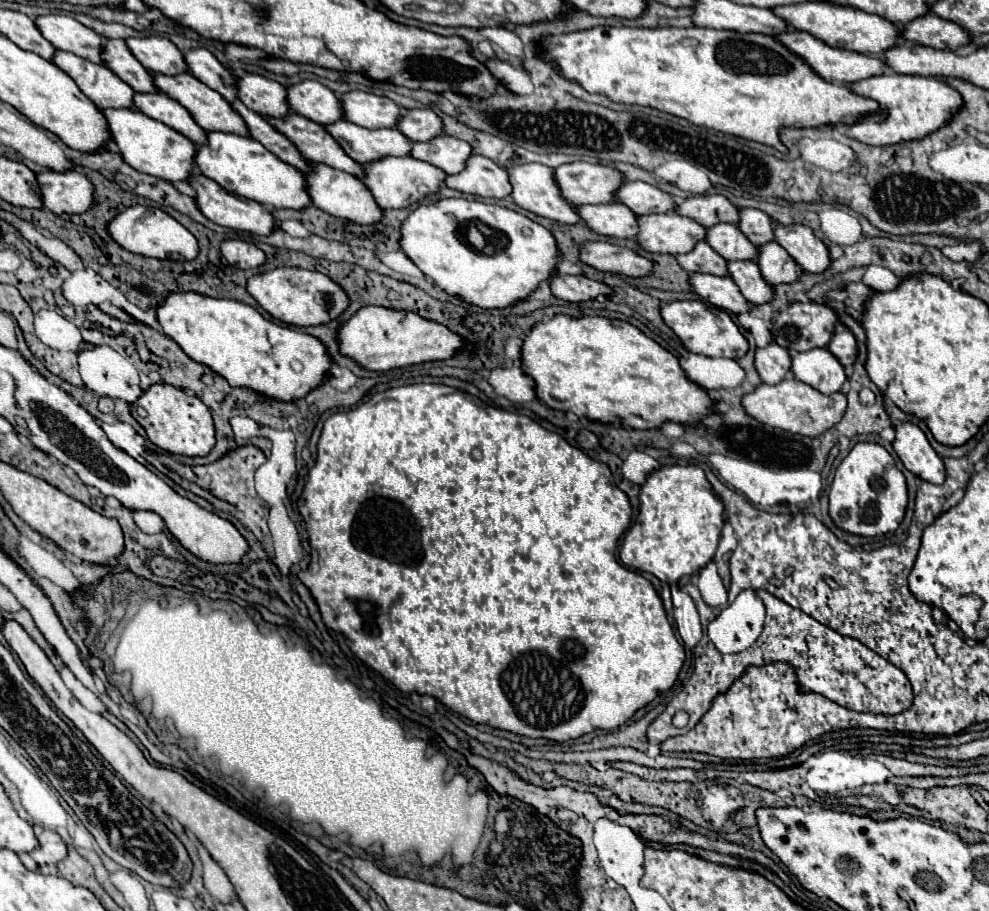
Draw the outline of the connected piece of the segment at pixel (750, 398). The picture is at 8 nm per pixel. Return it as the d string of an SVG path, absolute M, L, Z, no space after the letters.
M786 377L776 385L766 385L766 383L758 385L752 393L742 397L742 407L746 415L754 417L762 425L770 425L798 435L818 437L824 431L828 431L832 425L836 425L840 421L840 415L844 415L846 395L842 393L822 395L816 389L808 387L806 383L800 383L798 379Z

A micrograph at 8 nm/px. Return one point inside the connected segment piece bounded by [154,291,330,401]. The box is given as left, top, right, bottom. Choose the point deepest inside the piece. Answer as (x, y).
(233, 339)

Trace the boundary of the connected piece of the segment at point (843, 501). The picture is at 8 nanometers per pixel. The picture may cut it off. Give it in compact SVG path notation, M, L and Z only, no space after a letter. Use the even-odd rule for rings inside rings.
M856 443L846 459L836 467L828 501L828 513L838 529L862 537L892 533L902 523L908 505L906 479L882 445Z

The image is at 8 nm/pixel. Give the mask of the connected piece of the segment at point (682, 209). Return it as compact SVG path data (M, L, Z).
M694 195L674 207L674 213L694 219L702 227L712 223L736 223L736 207L722 195Z

